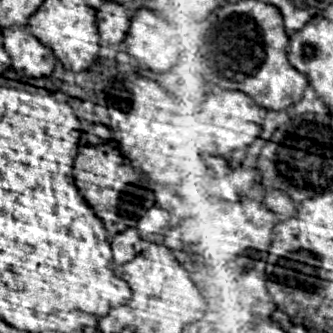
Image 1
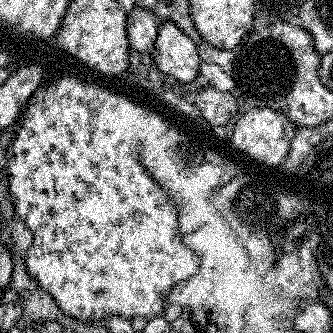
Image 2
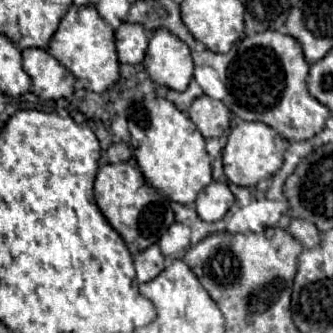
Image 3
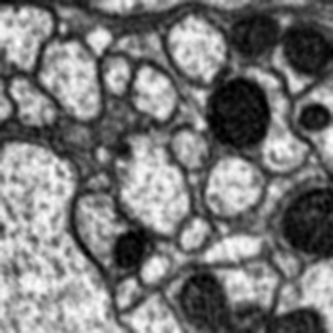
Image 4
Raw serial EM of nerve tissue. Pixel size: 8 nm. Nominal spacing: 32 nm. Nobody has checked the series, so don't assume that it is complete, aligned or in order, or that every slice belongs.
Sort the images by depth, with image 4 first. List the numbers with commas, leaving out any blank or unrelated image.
4, 2, 3, 1

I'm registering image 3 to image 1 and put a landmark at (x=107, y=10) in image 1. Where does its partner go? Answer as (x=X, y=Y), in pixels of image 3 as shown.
(x=125, y=29)

